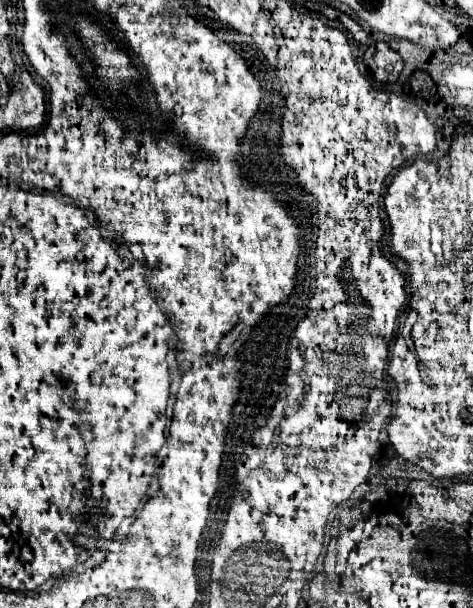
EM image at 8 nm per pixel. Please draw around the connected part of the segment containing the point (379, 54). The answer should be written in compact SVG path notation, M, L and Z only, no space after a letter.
M374 42L372 46L368 46L364 54L364 64L378 82L396 82L404 68L402 56L386 42Z

